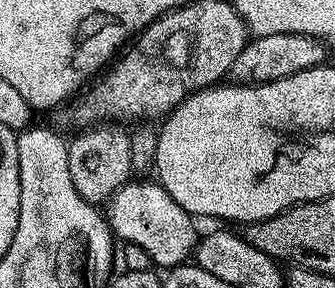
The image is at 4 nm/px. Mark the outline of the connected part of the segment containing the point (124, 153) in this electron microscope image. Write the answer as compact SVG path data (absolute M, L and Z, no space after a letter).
M94 125L82 130L69 143L69 168L71 181L88 203L104 204L113 198L113 194L123 184L130 182L129 170L133 167L133 143L125 131L120 131L117 125Z

